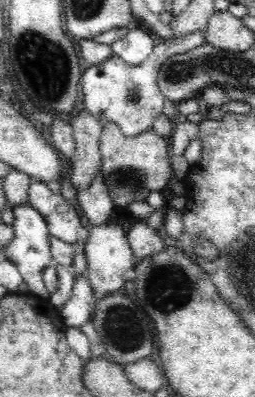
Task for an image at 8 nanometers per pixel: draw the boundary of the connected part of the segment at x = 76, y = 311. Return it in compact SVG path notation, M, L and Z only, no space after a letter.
M79 275L73 281L71 297L67 299L63 309L60 310L61 320L66 327L81 328L88 323L97 305L93 297L93 290L87 275Z

